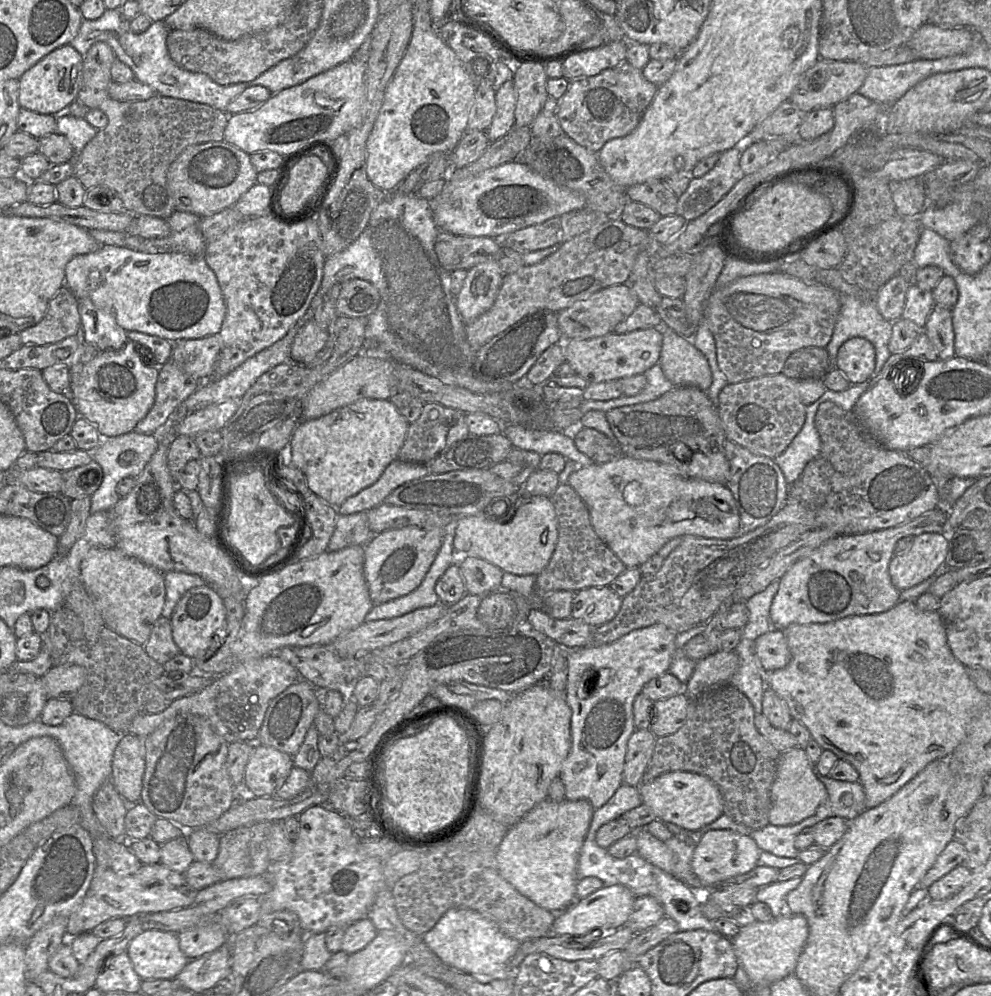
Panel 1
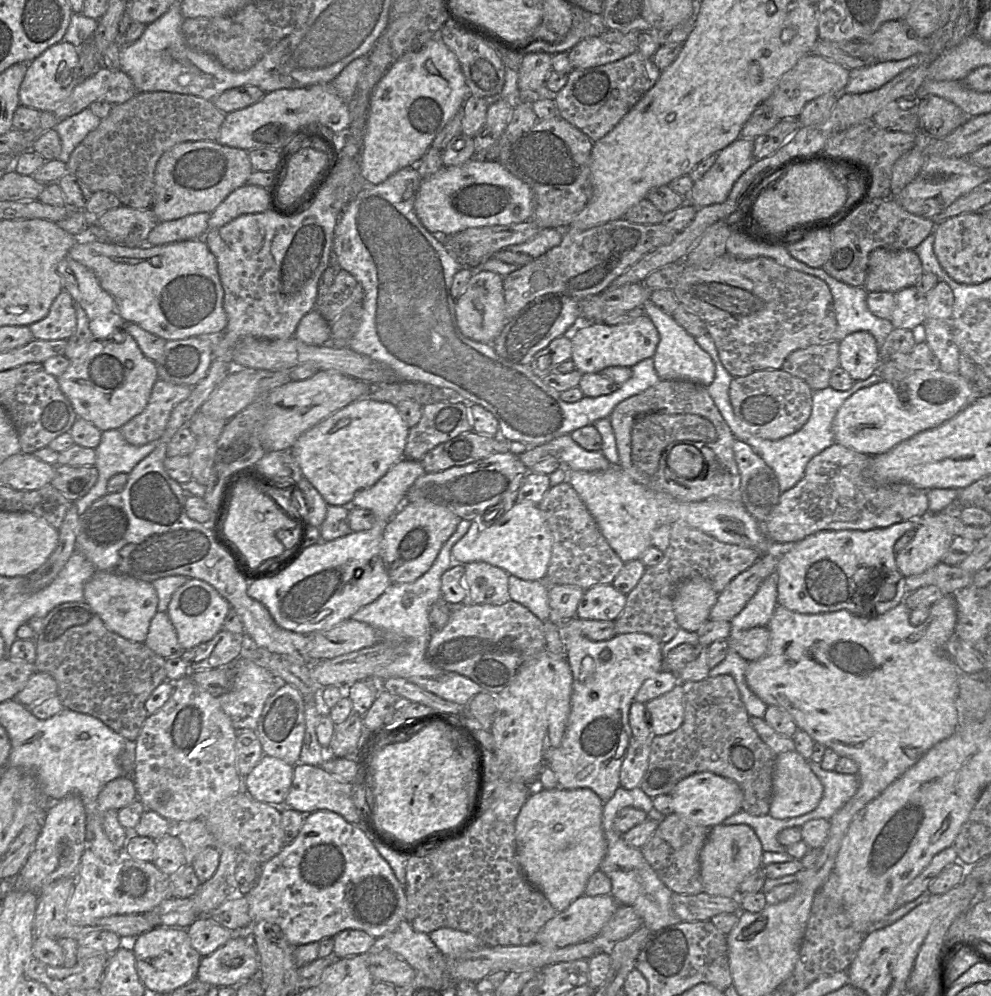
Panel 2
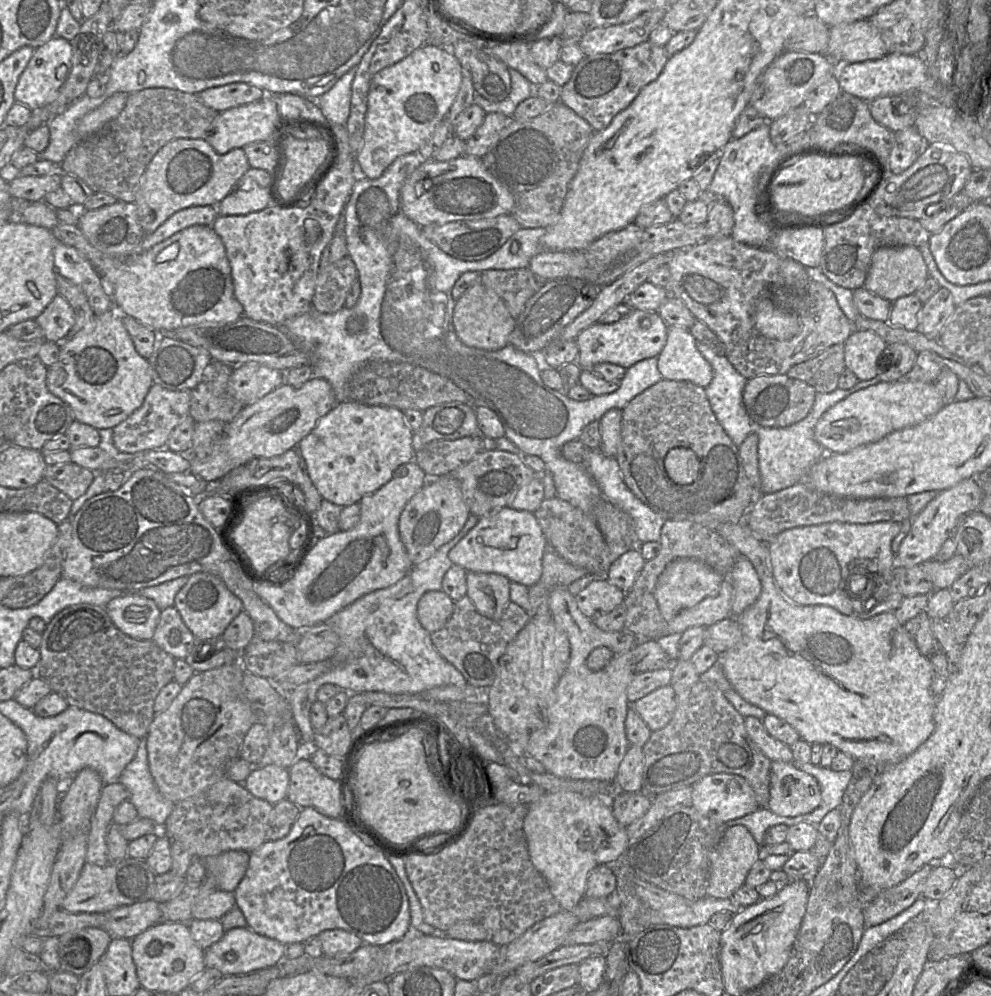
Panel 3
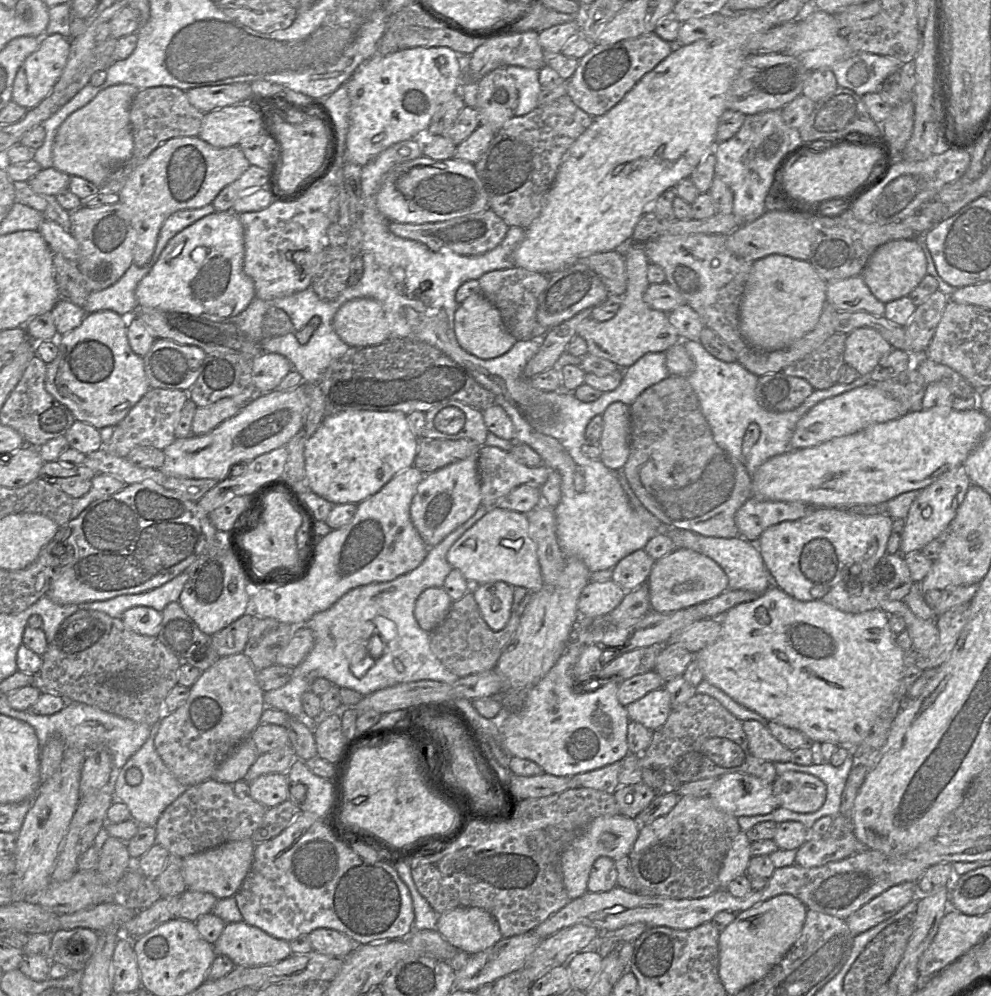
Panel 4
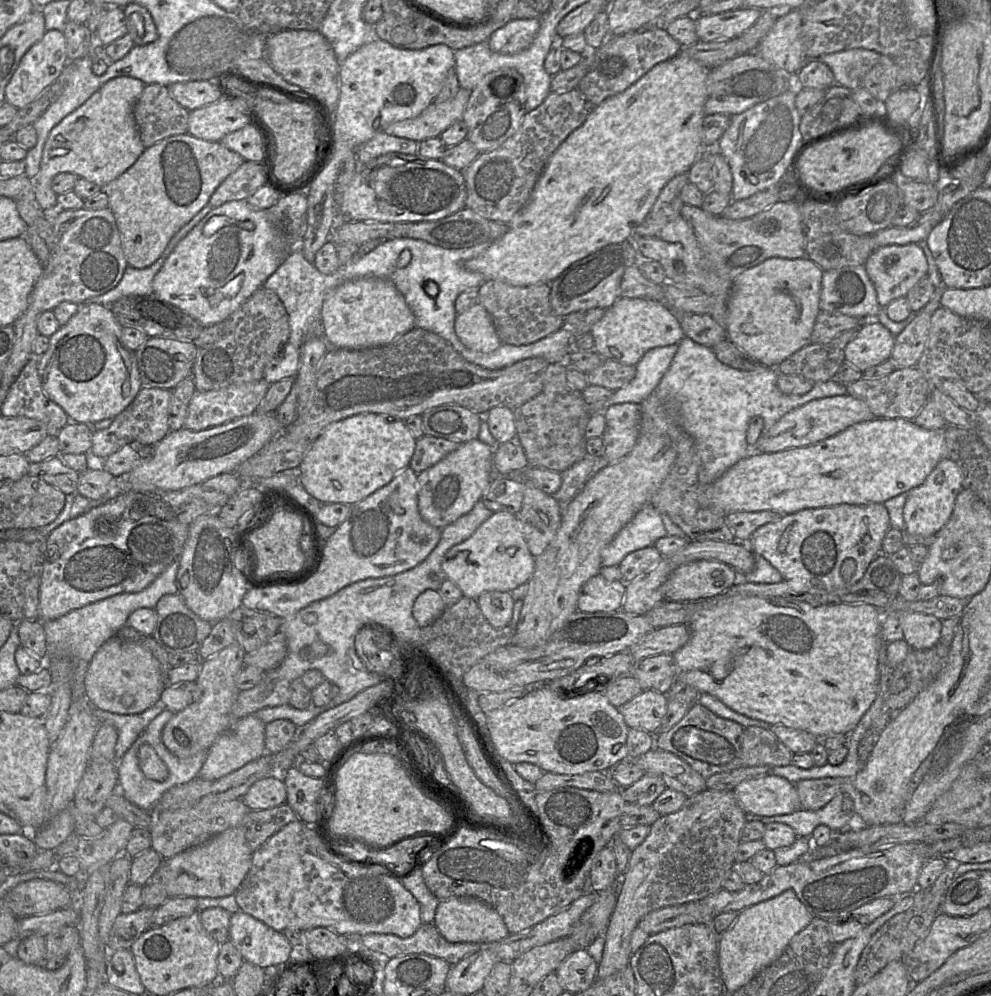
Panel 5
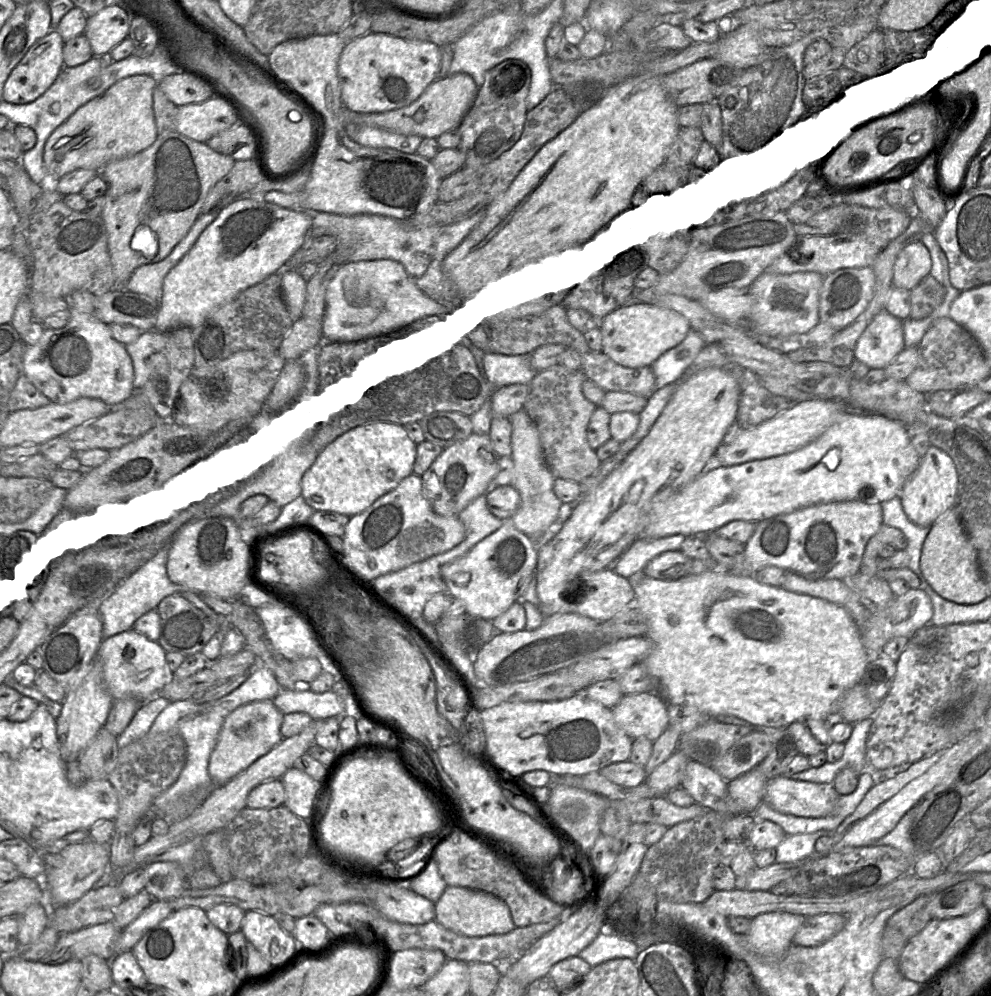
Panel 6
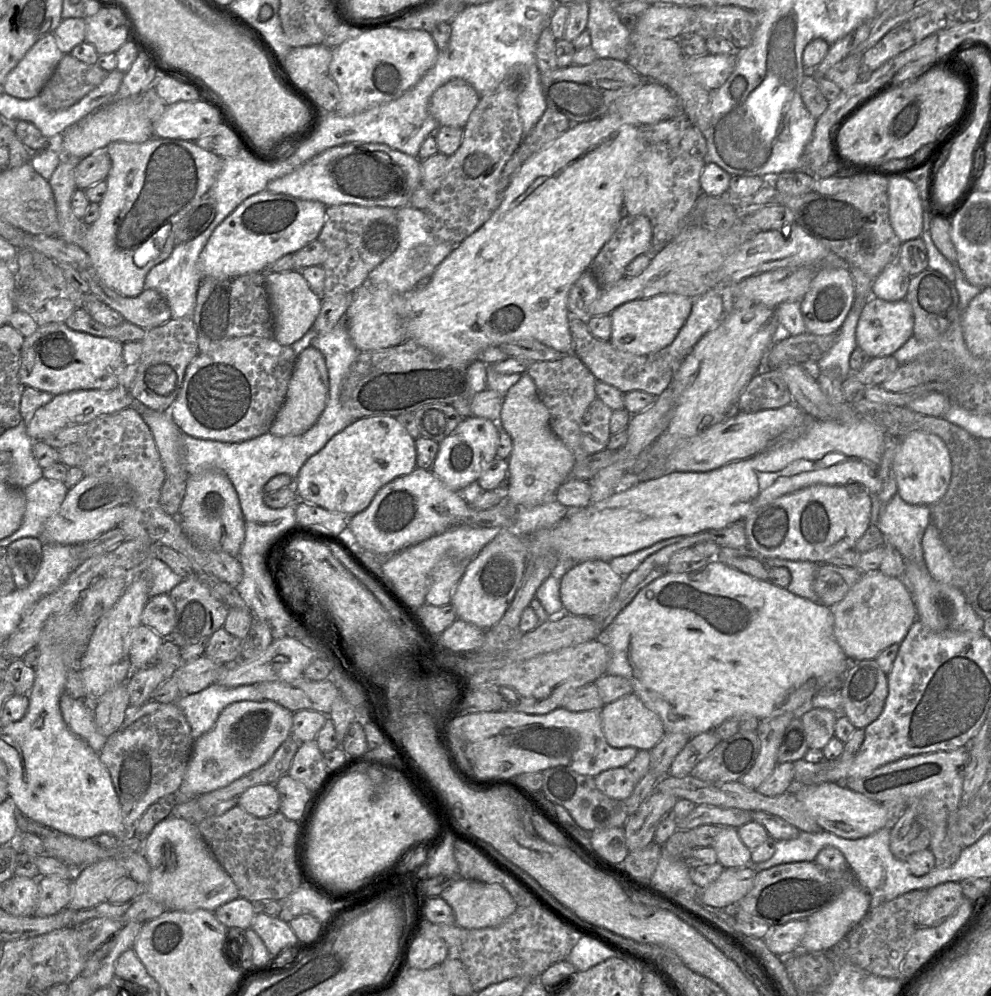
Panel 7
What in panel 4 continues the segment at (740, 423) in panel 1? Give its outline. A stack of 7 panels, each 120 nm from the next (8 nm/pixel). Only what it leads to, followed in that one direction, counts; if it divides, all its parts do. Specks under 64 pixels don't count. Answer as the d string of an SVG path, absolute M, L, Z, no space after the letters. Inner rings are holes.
M778 372L759 377L755 398L768 412L785 412L800 406L813 391L807 380Z

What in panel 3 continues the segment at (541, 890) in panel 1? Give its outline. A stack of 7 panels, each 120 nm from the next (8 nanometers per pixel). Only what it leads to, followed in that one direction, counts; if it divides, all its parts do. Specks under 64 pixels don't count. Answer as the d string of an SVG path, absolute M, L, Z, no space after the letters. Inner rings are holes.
M571 791L546 792L530 803L523 830L530 859L547 882L550 892L561 906L561 911L571 911L584 897L588 875L596 866L612 865L625 858L631 844L626 828L618 823L612 807L605 805L600 796L583 796Z

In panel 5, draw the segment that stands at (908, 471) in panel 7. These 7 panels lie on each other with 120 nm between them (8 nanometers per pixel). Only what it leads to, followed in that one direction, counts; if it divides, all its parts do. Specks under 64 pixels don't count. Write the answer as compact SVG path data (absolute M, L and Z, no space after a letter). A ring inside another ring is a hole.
M948 457L942 458L921 485L907 492L903 508L904 531L909 535L934 536L949 520L956 497L962 489L959 466Z

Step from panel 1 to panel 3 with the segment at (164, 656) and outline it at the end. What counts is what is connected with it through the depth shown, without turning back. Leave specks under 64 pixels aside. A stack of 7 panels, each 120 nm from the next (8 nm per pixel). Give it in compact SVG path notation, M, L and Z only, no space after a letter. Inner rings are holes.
M174 606L160 611L152 641L175 659L184 659L197 642Z

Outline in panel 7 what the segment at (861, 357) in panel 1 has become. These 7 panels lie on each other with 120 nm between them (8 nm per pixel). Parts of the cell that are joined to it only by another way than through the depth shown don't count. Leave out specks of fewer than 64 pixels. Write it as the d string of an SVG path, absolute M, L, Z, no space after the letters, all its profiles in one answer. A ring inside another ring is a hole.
M871 297L864 306L856 328L857 347L872 359L894 354L913 335L914 318L906 299L889 302Z

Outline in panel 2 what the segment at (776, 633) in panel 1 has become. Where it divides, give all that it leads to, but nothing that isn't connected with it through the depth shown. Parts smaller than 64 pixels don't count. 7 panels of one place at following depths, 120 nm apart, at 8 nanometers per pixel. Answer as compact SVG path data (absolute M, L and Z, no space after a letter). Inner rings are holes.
M767 626L755 627L730 633L727 641L730 651L737 652L748 662L757 661L768 651L770 632Z

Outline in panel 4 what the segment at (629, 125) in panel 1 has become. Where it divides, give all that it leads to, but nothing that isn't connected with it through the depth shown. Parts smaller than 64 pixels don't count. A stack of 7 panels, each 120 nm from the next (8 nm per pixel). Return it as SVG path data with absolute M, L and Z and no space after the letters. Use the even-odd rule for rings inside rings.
M650 32L611 45L592 44L590 51L579 59L574 74L567 81L567 95L592 118L601 116L614 107L634 85L664 60L675 47Z

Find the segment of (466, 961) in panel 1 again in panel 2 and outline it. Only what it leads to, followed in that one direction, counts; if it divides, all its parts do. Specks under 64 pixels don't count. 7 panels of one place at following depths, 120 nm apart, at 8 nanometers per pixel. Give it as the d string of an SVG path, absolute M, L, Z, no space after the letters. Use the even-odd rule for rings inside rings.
M439 928L428 935L446 958L457 957L468 950L474 950L483 945L475 935L452 928Z

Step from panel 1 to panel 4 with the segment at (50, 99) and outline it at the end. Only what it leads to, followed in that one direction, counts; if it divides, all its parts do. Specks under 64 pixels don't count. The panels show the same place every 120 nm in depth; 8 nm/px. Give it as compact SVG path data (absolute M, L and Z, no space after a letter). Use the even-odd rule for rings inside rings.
M58 33L45 34L40 39L38 49L24 60L15 76L12 87L12 101L27 110L33 109L41 103L61 77L68 61L69 51L70 38L63 37Z

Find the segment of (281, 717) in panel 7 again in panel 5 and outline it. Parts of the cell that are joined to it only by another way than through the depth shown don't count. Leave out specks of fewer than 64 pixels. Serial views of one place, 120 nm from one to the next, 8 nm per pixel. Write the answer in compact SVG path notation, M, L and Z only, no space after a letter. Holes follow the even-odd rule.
M254 714L236 720L209 749L198 778L207 781L217 780L264 755L266 753L265 726L266 724Z

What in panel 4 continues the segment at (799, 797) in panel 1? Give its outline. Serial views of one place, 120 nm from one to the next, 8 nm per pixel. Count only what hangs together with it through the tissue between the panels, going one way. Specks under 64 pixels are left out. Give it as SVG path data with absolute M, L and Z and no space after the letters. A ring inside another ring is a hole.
M786 771L772 783L779 807L796 813L812 813L824 804L827 788L818 777L796 771Z

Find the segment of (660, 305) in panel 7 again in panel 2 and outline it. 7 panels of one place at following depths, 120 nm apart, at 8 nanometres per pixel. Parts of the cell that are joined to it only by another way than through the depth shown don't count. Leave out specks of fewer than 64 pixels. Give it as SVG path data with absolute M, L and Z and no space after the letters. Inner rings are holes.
M645 313L631 323L607 325L605 322L583 323L570 333L571 361L583 374L601 373L612 366L632 368L637 363L655 355L660 336L652 320Z

